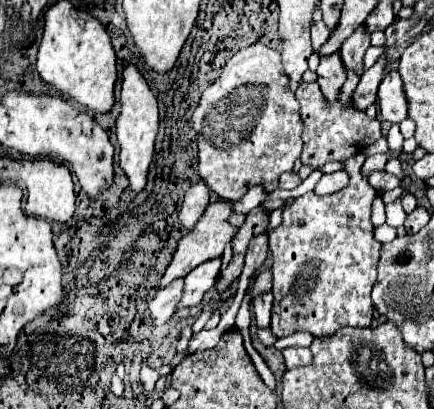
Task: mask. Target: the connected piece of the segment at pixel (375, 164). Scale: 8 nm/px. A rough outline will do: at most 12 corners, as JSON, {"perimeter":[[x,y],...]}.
{"perimeter":[[385,154],[369,156],[361,168],[367,178],[385,168]]}

